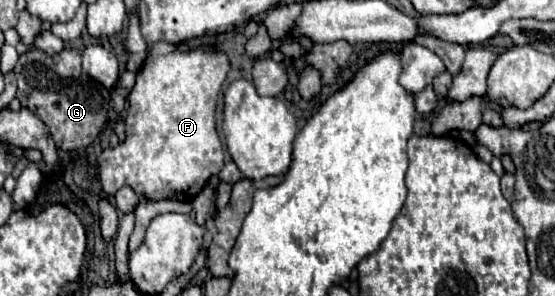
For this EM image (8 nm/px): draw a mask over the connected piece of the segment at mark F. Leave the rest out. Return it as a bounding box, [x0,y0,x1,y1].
[98,42,230,202]

